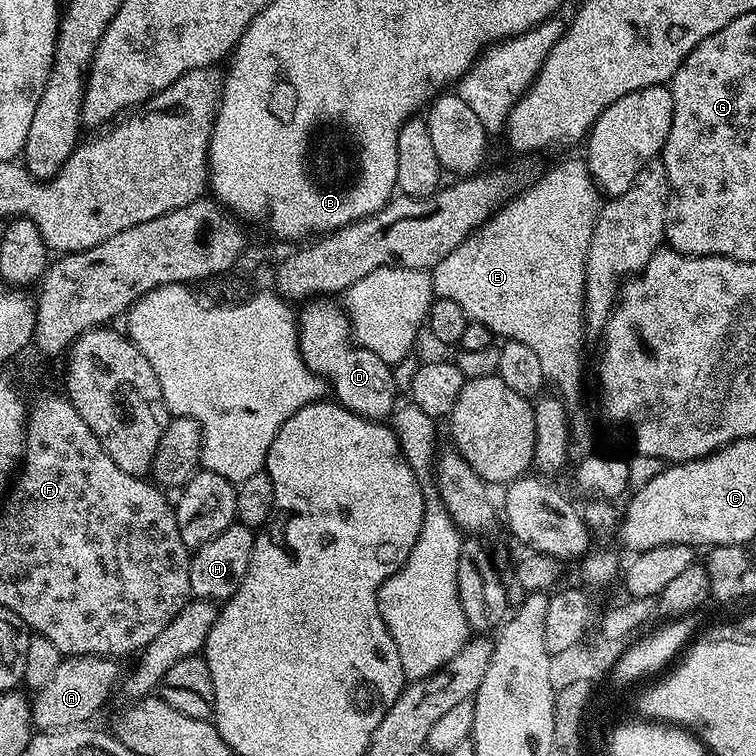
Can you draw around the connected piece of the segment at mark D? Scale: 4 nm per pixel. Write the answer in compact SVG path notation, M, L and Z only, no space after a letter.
M312 298L298 312L298 331L300 334L300 356L304 365L323 378L330 385L335 399L341 408L348 408L367 420L387 421L397 407L396 380L392 377L393 369L378 354L357 345L353 335L350 317L343 307L332 298Z

